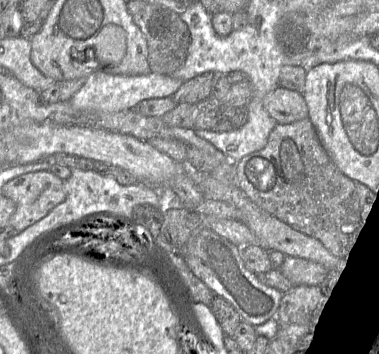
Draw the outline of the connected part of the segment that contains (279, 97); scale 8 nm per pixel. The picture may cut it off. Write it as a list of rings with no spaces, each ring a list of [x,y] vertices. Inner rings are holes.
[[[282,86],[268,93],[263,99],[263,105],[279,124],[290,124],[308,118],[308,107],[303,95]]]

